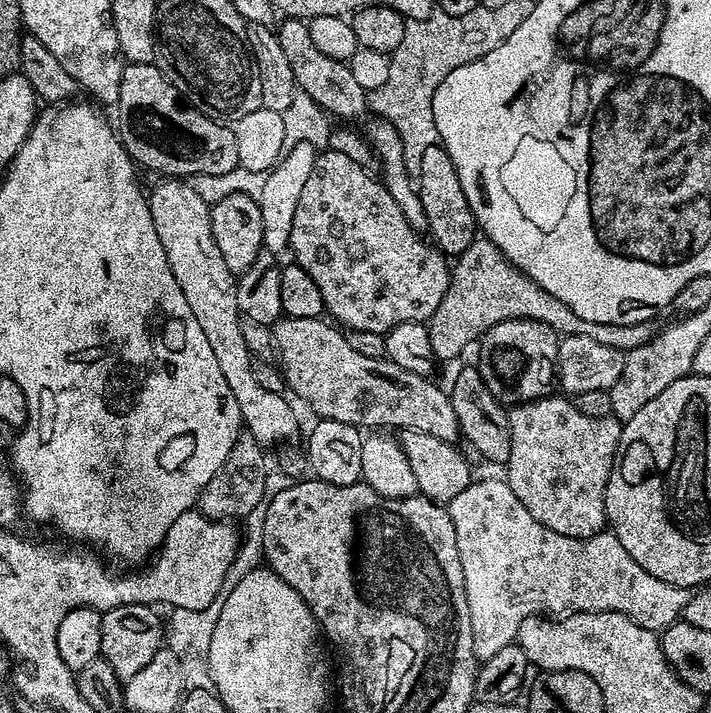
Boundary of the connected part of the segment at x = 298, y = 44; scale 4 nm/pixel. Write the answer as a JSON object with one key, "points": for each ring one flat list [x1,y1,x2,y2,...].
{"points":[[288,18,283,21,285,24,279,25,280,28,280,52,282,60,289,64,290,70,293,71,297,85,305,92,310,94,313,104,323,108,329,117,336,116,360,116,370,108,369,93,364,91,362,86,358,86,358,81,354,79,354,74,350,74,347,63,343,60,335,60,326,54,322,54,322,50,318,50,318,46,314,46,314,42,310,39,310,30,307,23,300,18]]}

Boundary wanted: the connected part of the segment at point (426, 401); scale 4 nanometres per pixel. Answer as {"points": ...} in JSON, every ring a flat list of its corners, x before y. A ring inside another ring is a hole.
{"points":[[280,318,271,325,270,331,272,344,276,347,275,359,278,361,287,391,292,391,300,400,308,400,309,406,317,412,317,417,354,424,364,430,374,430,378,424,386,424,392,428,400,428,399,430,425,432,439,440,456,442,461,439,452,398,445,389,443,392,438,385,431,384,433,381,429,377,419,376,410,370,402,370,387,358,367,356,354,350,345,333,327,319]]}

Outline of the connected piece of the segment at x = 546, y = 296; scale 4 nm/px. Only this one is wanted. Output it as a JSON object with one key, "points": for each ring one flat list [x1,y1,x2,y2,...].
{"points":[[477,238,455,259,450,272,447,294,443,296,438,311,429,321,432,352,442,362,456,358,478,336,483,337,495,325,510,320,542,322,546,326,550,326,550,330,554,330,557,337,585,336,586,338,594,338,598,342,602,342,602,346,610,346,625,354,638,350,640,346,646,346,646,342,655,338,658,331,655,319,634,322,633,324,611,324,610,322,590,322,586,318,578,318,578,314,574,314,574,310,570,310,570,306,566,306,566,302,562,302,562,298,554,298,554,294,542,290,542,286,533,283,524,272,508,263,491,240]]}

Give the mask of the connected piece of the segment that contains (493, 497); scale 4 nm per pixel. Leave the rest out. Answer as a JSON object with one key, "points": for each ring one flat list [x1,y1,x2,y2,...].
{"points":[[507,479,479,480,469,484,466,490,462,490,462,494,446,504,454,522,458,558,462,562,466,602,470,606,470,630,477,661,492,660,494,654,502,650,502,646,515,641,522,622,533,619,537,614,620,612,657,634,663,633,665,628,683,617,684,607,690,599,689,589,662,582,662,578,654,578,654,574,642,570,642,566,638,566,638,562,626,554,626,546,622,546,622,542,618,542,611,531,599,532,585,540,558,534,541,526,530,510,518,502]]}

